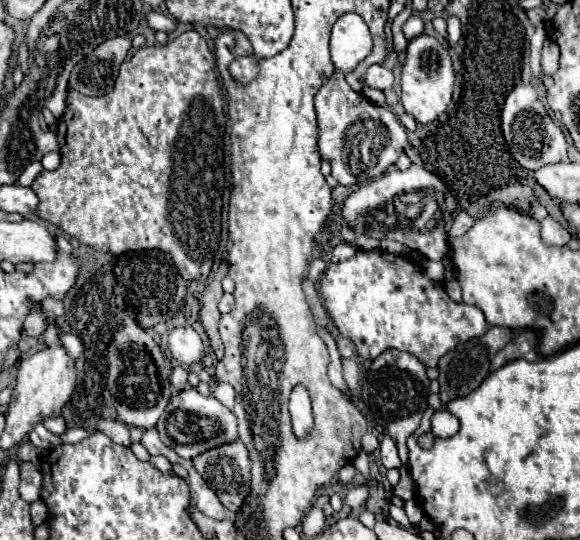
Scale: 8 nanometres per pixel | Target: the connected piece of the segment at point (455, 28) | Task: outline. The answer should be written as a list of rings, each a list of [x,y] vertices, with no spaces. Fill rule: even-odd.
[[[450,16],[448,18],[448,28],[446,28],[446,34],[448,34],[448,42],[450,44],[456,44],[462,36],[462,28],[460,28],[460,20],[456,16]]]

